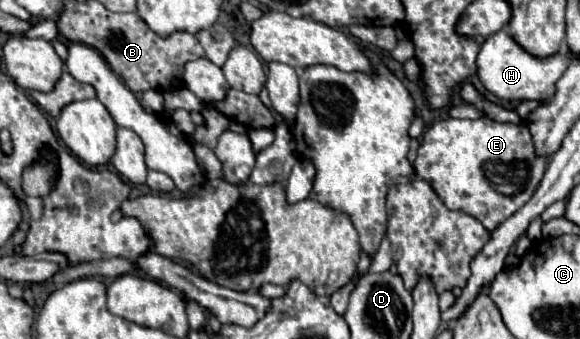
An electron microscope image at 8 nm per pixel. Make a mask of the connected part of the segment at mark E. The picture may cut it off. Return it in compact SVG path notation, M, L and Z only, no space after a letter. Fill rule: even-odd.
M487 116L479 120L447 118L425 132L417 150L415 174L433 186L447 208L477 218L485 230L493 232L533 196L547 164L549 156L535 152L525 122L497 122Z

